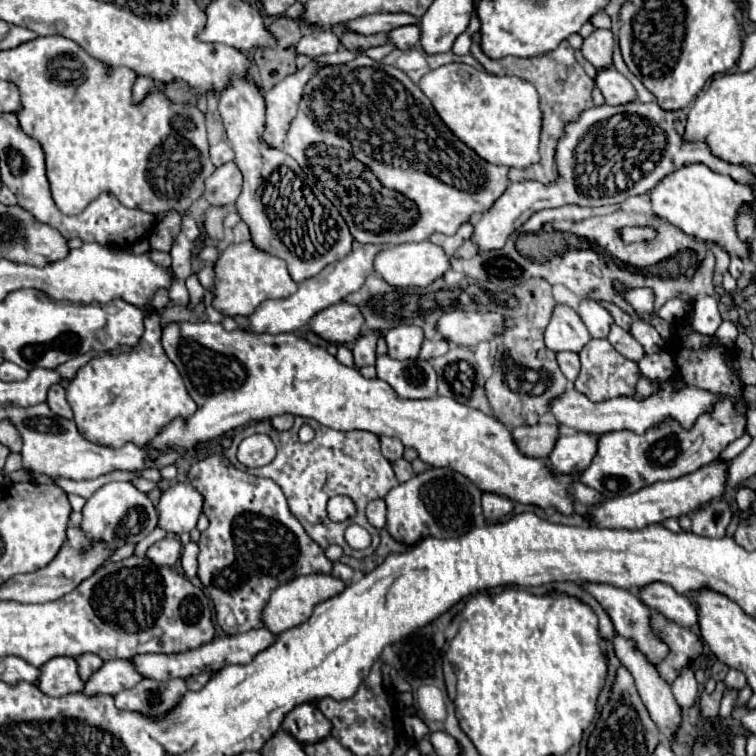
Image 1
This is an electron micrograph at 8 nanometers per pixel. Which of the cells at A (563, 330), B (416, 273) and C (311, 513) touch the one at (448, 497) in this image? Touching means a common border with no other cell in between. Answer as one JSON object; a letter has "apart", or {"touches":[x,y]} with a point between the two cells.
{"A":"apart","B":"apart","C":{"touches":[389,490]}}

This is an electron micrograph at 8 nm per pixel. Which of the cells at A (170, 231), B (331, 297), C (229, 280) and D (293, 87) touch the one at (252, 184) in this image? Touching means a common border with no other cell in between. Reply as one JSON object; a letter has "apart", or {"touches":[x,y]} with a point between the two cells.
{"A":"apart","B":{"touches":[328,265]},"C":{"touches":[278,257]},"D":{"touches":[264,126]}}

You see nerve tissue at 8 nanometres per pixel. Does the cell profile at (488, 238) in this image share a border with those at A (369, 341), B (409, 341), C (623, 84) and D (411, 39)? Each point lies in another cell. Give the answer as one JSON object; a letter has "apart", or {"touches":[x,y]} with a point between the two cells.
{"A":"apart","B":"apart","C":{"touches":[620,104]},"D":"apart"}

